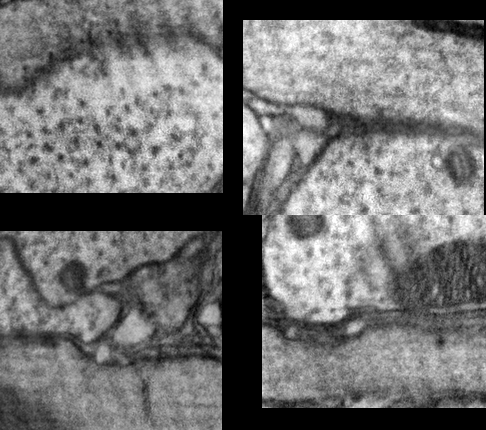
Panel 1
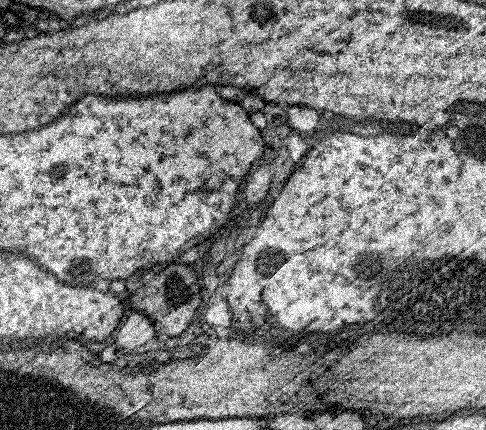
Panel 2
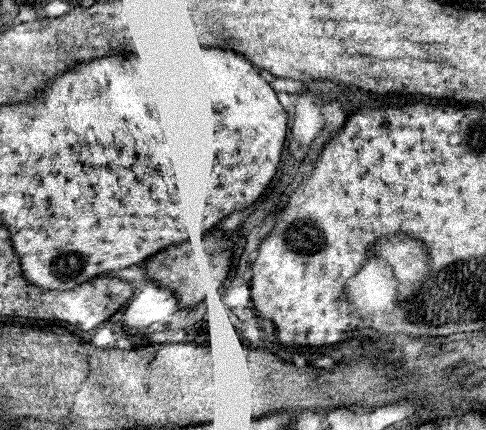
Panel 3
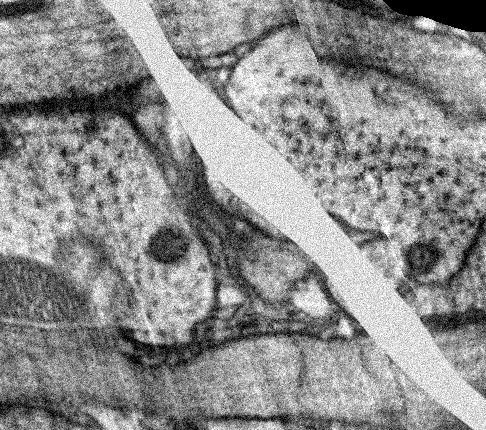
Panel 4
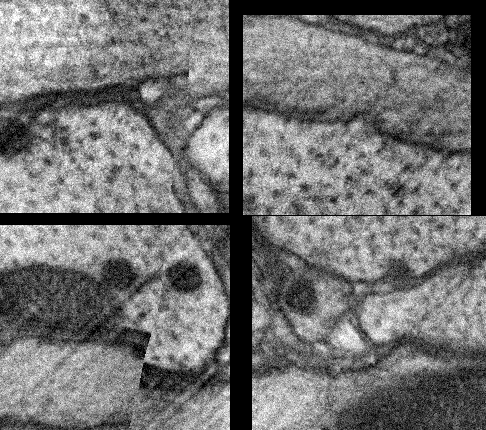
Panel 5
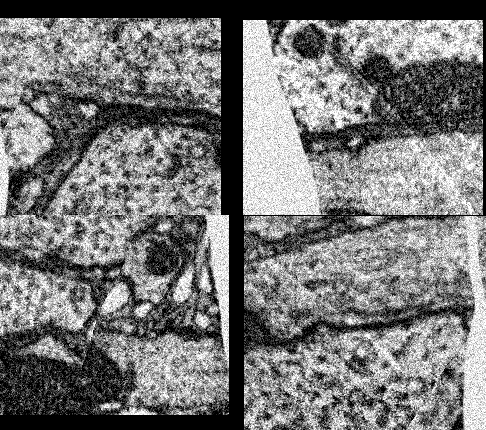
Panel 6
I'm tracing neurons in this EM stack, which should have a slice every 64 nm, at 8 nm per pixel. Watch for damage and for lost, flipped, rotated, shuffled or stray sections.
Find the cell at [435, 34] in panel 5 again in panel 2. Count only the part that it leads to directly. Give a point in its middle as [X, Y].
[18, 16]

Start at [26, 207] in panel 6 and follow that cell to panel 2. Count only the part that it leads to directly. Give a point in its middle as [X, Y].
[258, 186]

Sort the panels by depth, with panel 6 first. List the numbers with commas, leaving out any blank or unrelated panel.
6, 5, 2, 1, 4, 3

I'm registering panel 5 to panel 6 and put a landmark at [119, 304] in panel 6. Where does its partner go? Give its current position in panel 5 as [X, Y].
[347, 345]

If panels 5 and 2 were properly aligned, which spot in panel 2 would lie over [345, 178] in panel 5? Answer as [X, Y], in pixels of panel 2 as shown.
[109, 161]

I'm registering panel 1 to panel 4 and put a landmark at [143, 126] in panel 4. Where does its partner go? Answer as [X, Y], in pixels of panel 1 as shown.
[315, 147]

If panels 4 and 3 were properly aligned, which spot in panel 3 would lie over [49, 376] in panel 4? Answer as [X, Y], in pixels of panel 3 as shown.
[438, 384]

